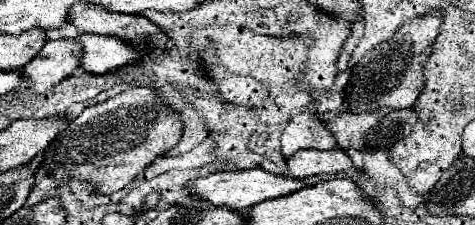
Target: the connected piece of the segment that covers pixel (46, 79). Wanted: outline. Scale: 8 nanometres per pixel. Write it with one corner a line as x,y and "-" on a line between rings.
71,39
47,41
41,53
37,53
23,67
23,73
27,73
27,81
23,83
27,85
27,89
31,89
31,93
41,95
67,75
75,73
79,67
79,57
81,47
75,41

